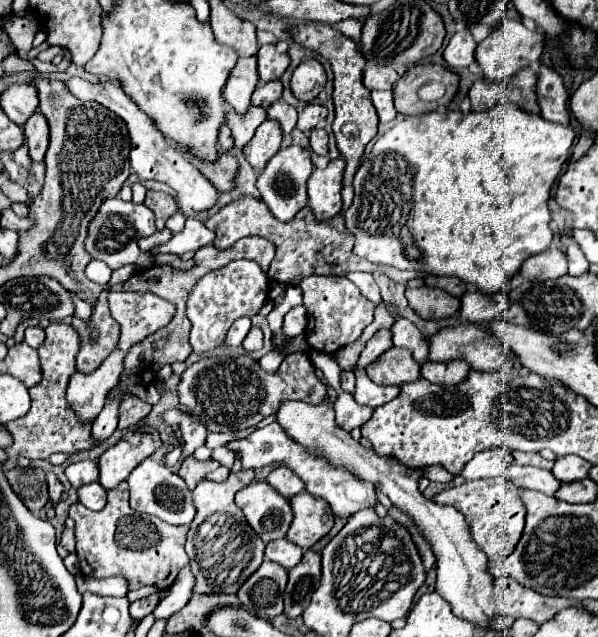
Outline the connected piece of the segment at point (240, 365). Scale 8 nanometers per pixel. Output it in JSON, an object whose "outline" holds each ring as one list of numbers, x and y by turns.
{"outline":[[294,352,284,358,274,374,264,372,250,356,208,356,186,368,178,386,180,402,198,416,210,432,234,432,256,426,266,416,276,414,284,400,304,400,320,404,326,386,316,378,308,354]]}

